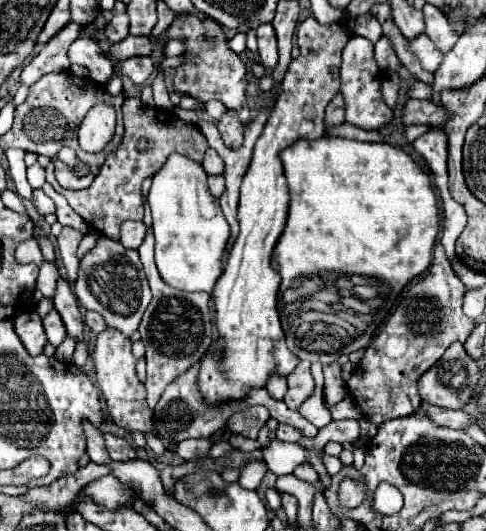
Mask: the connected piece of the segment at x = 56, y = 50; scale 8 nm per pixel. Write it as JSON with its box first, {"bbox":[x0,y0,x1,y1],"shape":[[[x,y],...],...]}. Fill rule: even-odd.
{"bbox":[21,22,83,86],"shape":[[[69,22],[61,32],[57,32],[55,38],[51,38],[51,42],[47,42],[45,48],[21,70],[21,84],[31,86],[33,82],[37,82],[41,76],[45,76],[49,72],[69,70],[67,50],[69,50],[71,42],[75,42],[75,38],[79,38],[81,30],[83,28],[79,24]]]}

